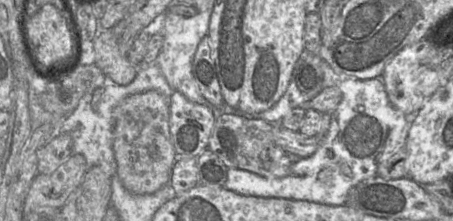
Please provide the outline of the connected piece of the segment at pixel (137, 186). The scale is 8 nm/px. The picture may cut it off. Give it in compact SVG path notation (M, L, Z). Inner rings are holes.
M155 90L124 98L113 110L113 151L116 175L123 186L137 195L152 194L169 184L176 152L171 141L169 100Z

